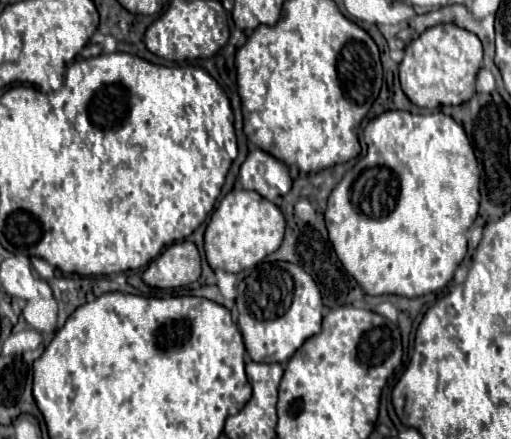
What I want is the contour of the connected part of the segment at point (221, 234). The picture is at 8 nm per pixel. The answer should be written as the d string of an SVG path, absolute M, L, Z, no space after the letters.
M250 190L228 192L218 208L212 212L204 234L204 252L212 270L240 272L252 268L264 260L264 256L278 250L286 230L284 216L276 204Z

